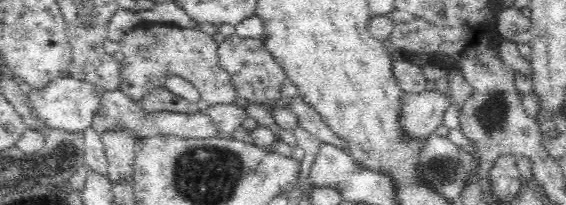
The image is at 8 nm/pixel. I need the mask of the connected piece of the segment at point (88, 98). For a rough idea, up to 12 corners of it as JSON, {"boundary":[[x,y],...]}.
{"boundary":[[74,77],[27,94],[49,128],[86,130],[103,108],[97,84]]}

